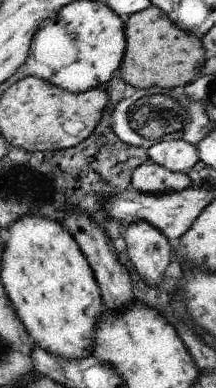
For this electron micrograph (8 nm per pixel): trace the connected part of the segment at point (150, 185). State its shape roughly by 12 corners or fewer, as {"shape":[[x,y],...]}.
{"shape":[[147,161],[132,173],[141,193],[173,193],[189,176]]}

